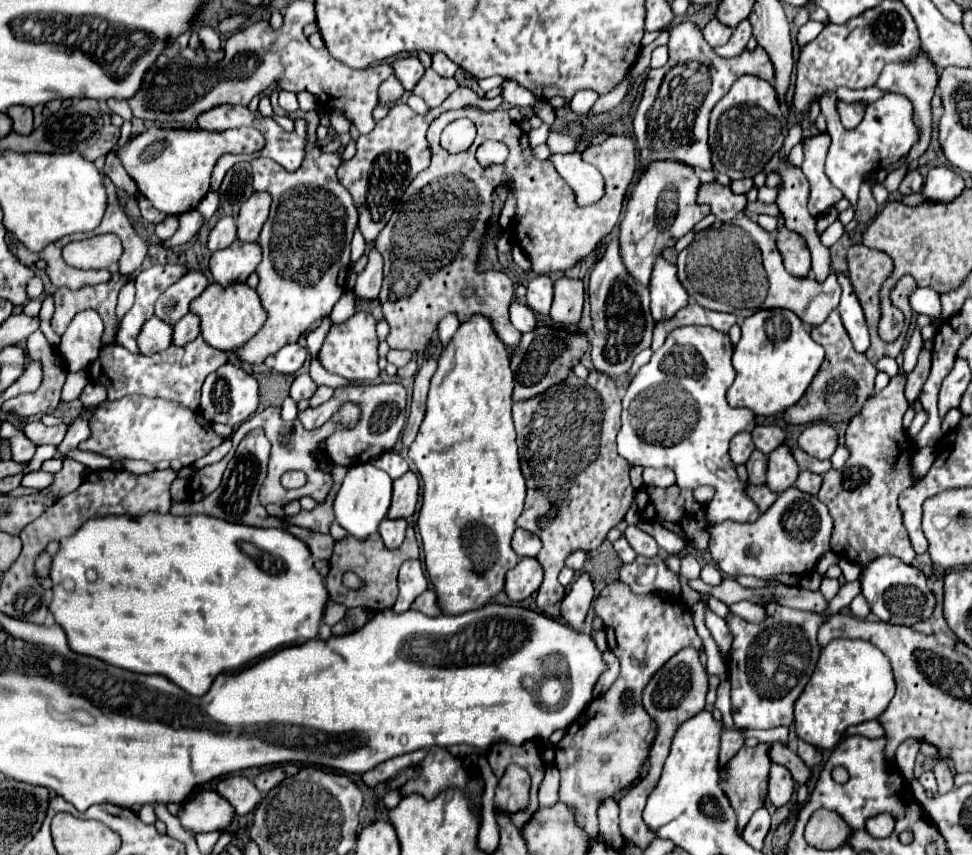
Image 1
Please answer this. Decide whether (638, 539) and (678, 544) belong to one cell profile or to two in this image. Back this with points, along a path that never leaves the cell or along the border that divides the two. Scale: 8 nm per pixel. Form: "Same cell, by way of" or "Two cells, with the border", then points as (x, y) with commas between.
Two cells, with the border (638, 526), (640, 529), (643, 529), (647, 534), (650, 534), (658, 542), (661, 553)

